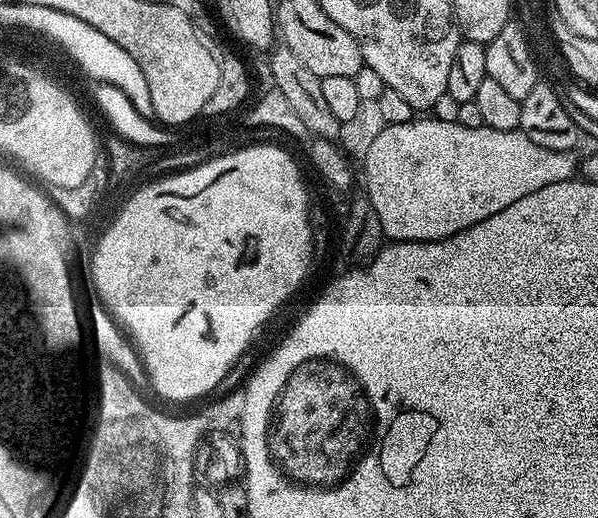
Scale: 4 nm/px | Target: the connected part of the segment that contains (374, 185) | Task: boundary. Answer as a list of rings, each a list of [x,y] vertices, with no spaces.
[[[413,118],[410,122],[390,124],[381,127],[381,132],[368,144],[368,153],[364,156],[364,176],[368,179],[368,199],[378,214],[378,222],[382,222],[382,230],[389,241],[413,240],[414,242],[426,242],[427,240],[445,240],[486,218],[490,214],[498,214],[498,210],[506,210],[506,206],[518,202],[518,198],[526,198],[526,194],[534,194],[534,190],[542,190],[542,186],[554,186],[554,182],[566,182],[573,179],[578,172],[578,160],[572,152],[559,152],[558,150],[546,150],[546,146],[538,146],[530,142],[522,131],[507,132],[506,130],[494,130],[493,128],[467,128],[456,122],[442,122],[435,118],[420,120]]]

